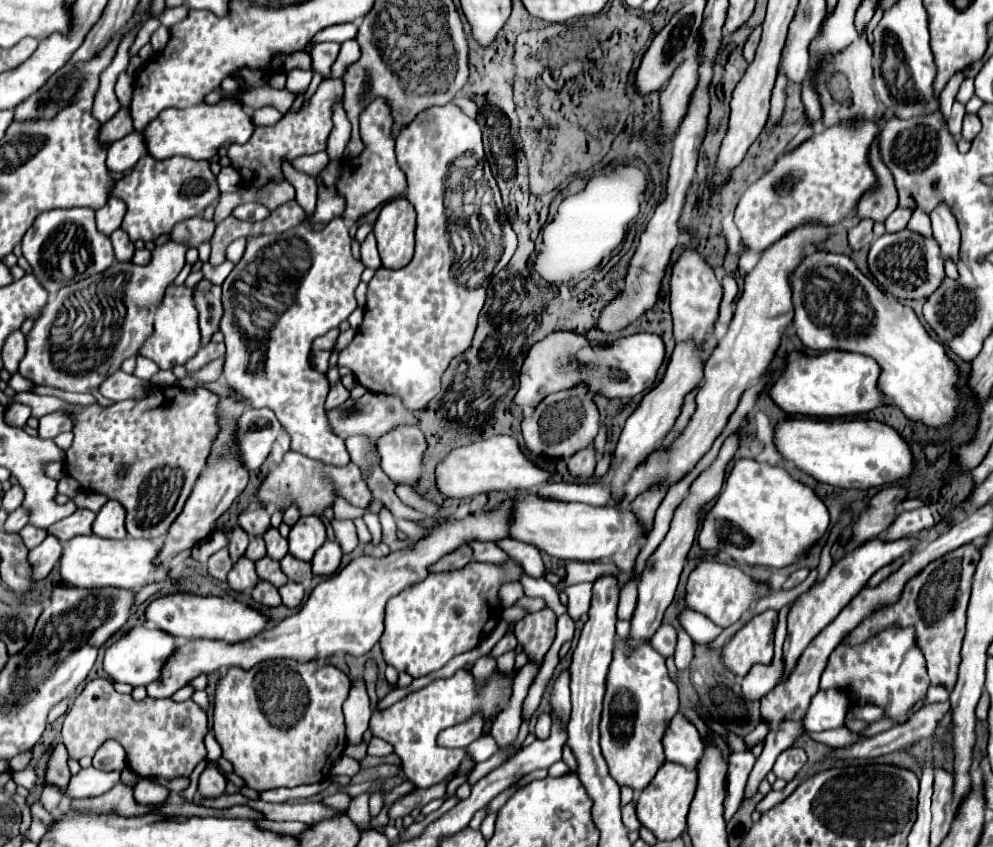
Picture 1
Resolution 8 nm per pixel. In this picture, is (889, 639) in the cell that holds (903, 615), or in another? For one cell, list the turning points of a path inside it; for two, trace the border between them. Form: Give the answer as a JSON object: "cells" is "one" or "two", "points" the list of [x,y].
{"cells":"two","points":[[862,644],[865,641],[869,641],[871,637],[882,633],[882,630],[900,627],[903,629],[915,629],[915,645],[917,647]]}

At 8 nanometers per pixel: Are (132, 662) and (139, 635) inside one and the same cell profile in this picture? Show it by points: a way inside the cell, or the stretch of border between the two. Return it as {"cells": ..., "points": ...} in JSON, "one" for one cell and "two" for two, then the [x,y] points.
{"cells":"one","points":[[139,649]]}

